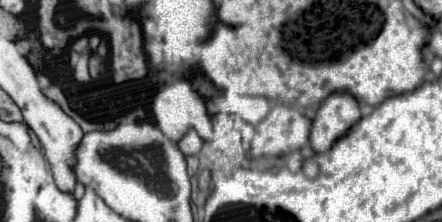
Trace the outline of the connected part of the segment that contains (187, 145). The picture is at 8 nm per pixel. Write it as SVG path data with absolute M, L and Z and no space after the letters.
M191 129L191 133L187 133L187 137L183 137L183 141L177 141L183 155L197 155L199 149L203 147L203 143L205 141L197 135L195 129Z

